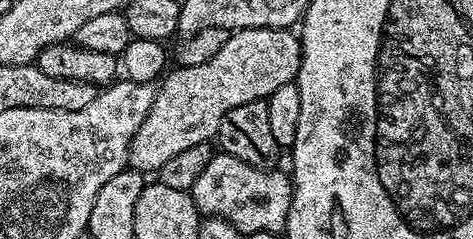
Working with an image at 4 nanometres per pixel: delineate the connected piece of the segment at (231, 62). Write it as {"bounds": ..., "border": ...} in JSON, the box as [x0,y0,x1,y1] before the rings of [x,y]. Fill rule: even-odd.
{"bounds":[128,28,300,174],"border":[[[241,28],[226,38],[226,46],[202,66],[173,67],[159,81],[148,116],[128,147],[128,164],[145,174],[155,173],[174,154],[209,143],[219,133],[222,118],[234,106],[267,100],[278,86],[293,83],[300,73],[300,37],[286,28]]]}

